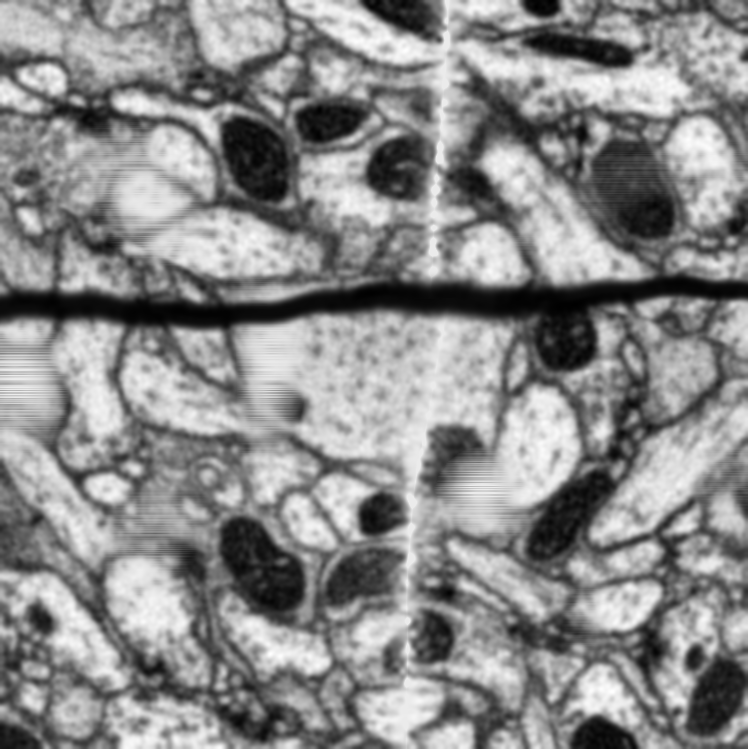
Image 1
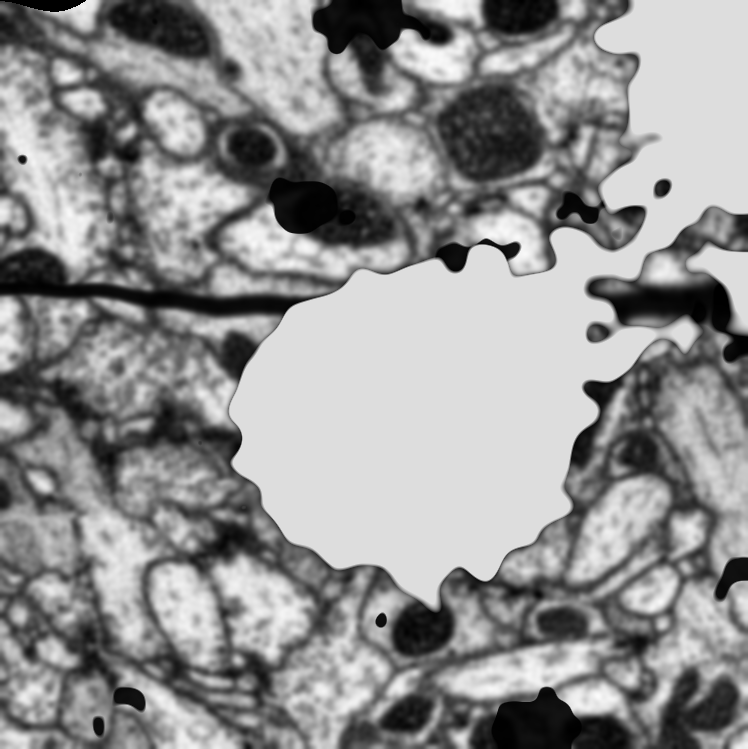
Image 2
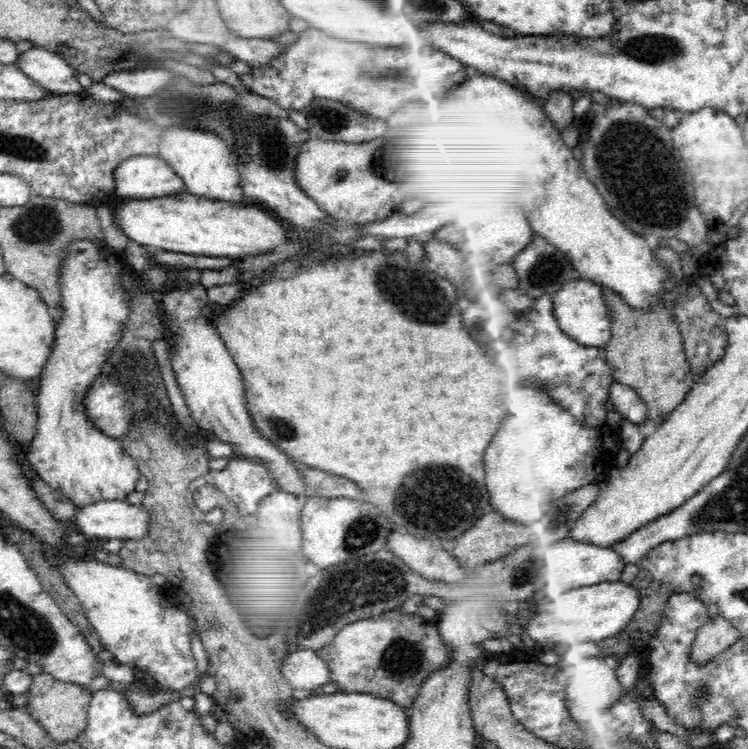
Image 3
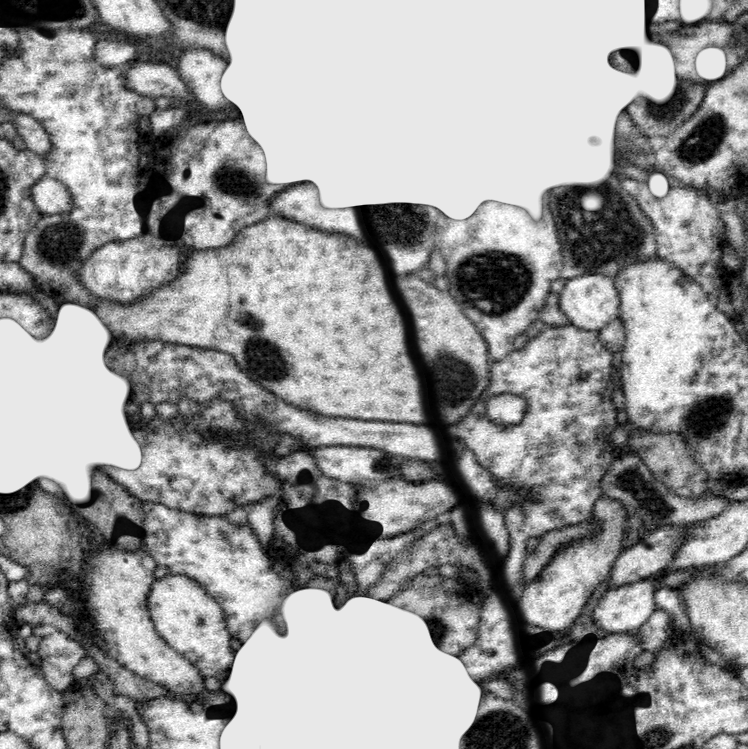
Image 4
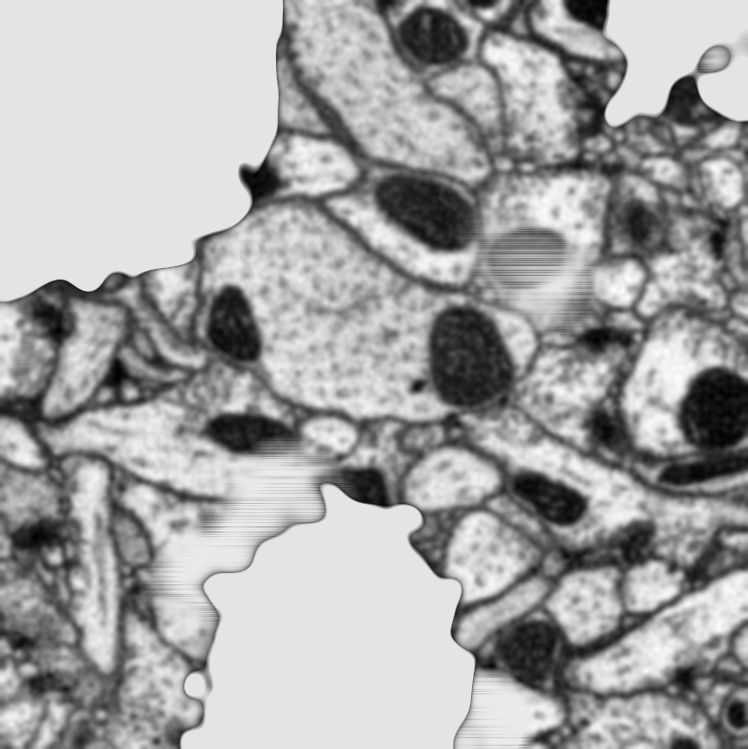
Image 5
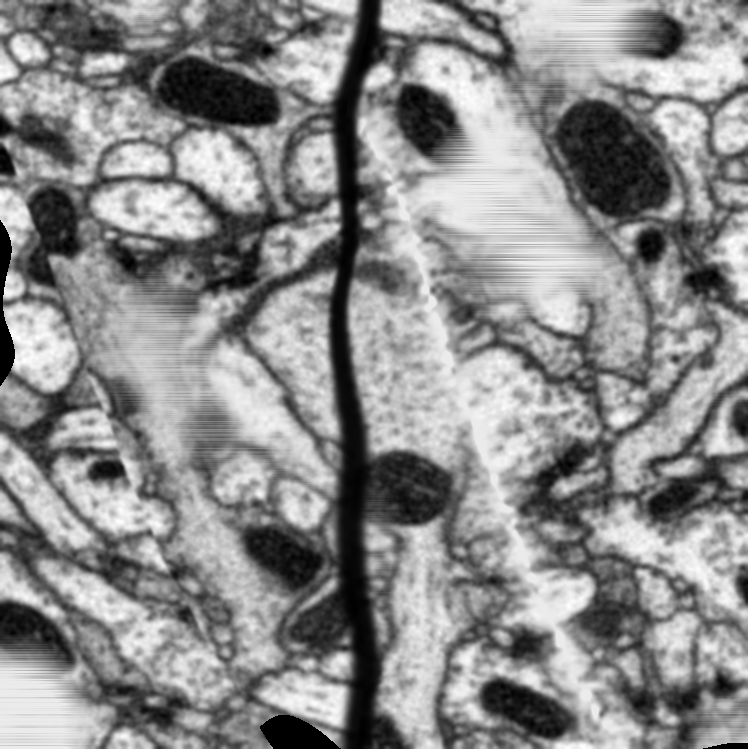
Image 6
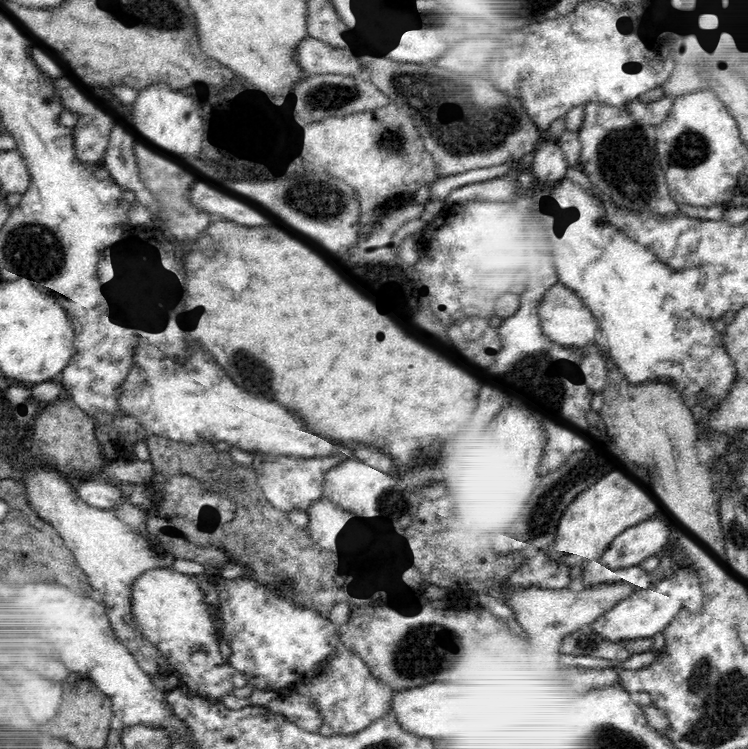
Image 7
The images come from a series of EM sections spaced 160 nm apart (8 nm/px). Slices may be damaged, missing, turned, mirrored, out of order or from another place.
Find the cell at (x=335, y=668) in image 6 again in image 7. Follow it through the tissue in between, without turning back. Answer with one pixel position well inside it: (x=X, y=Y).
(x=274, y=642)

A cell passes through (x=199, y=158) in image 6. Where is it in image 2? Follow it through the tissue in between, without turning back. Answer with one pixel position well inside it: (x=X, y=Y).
(x=180, y=128)

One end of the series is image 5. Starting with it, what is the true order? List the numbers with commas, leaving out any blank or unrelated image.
5, 4, 2, 7, 1, 3, 6

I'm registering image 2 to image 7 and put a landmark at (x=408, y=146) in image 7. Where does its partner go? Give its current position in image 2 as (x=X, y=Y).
(x=418, y=161)

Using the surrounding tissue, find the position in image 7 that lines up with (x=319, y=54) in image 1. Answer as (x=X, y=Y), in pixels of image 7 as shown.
(x=312, y=37)

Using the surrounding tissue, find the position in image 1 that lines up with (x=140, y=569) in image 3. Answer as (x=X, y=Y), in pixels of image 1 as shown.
(x=152, y=556)

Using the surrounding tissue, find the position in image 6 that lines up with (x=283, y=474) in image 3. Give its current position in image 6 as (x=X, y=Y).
(x=311, y=460)

